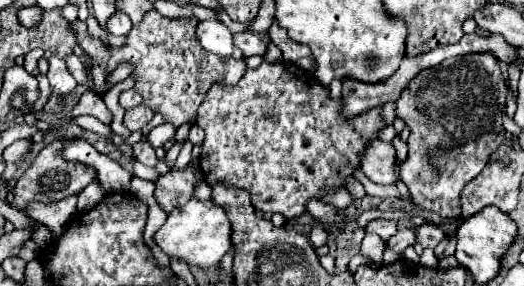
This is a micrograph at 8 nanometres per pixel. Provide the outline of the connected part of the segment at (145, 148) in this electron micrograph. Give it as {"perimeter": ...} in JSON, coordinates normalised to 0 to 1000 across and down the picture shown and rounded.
{"perimeter":[[[273,490],[254,510],[254,545],[258,545],[265,566],[273,566],[277,580],[296,580],[296,566],[300,566],[296,517],[292,517],[284,497],[273,497]]]}

